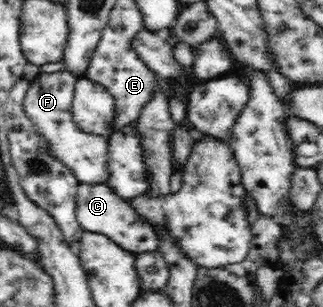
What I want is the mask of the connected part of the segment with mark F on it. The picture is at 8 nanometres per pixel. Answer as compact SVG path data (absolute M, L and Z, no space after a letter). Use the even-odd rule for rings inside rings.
M45 70L35 76L24 96L24 109L38 129L52 144L52 154L75 173L77 180L87 184L103 184L109 180L109 141L107 136L85 132L74 119L72 111L77 76L69 71L52 73Z

